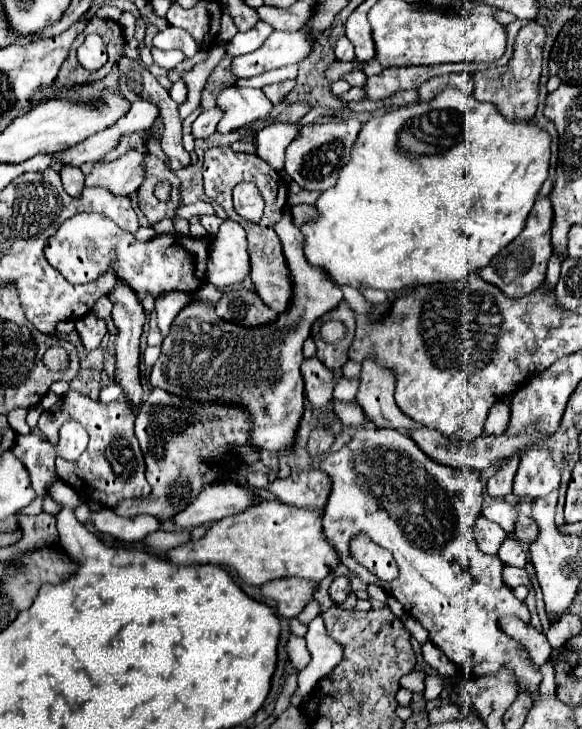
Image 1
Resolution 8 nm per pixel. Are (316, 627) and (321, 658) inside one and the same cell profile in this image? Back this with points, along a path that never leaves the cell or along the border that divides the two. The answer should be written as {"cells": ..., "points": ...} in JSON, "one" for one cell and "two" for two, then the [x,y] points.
{"cells":"one","points":[[314,643]]}

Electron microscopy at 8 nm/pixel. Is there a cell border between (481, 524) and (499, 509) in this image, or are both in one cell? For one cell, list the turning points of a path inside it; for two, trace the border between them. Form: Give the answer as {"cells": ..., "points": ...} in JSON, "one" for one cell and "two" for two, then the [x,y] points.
{"cells":"two","points":[[481,515],[486,520],[498,524],[508,535]]}

